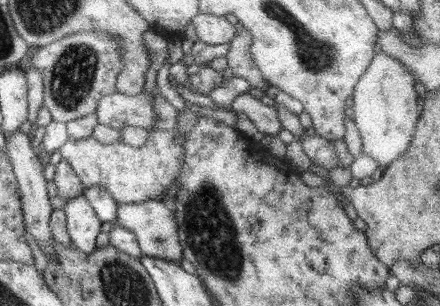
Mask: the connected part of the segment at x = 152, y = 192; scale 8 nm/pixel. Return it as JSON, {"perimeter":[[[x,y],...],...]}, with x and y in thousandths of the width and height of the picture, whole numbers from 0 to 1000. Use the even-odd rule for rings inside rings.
{"perimeter":[[[411,363],[398,418],[389,425],[336,428],[334,467],[325,480],[298,480],[270,461],[266,471],[227,471],[216,451],[182,458],[155,451],[148,474],[134,487],[141,520],[164,542],[193,618],[234,611],[266,667],[314,663],[332,654],[375,660],[380,621],[411,559],[416,542],[423,438],[448,399],[452,369]]]}

